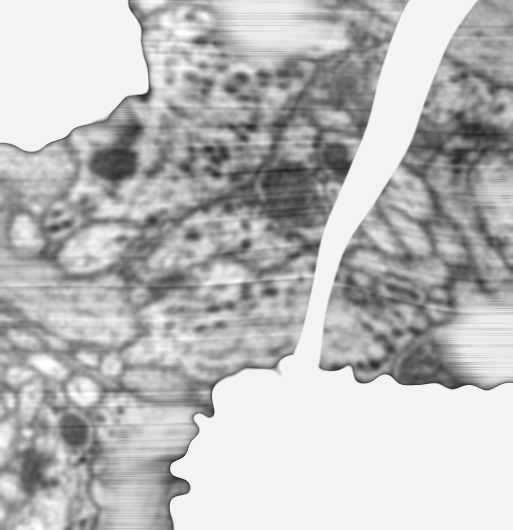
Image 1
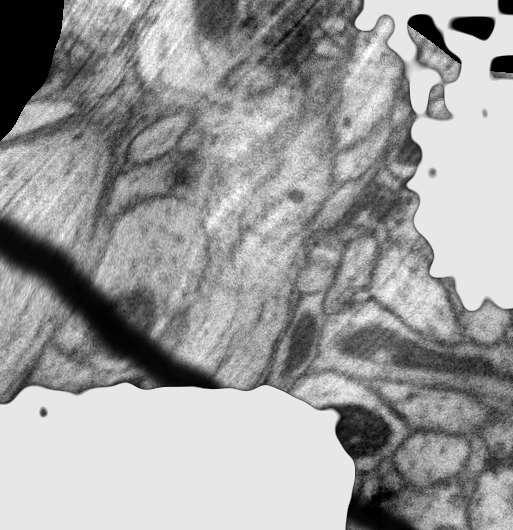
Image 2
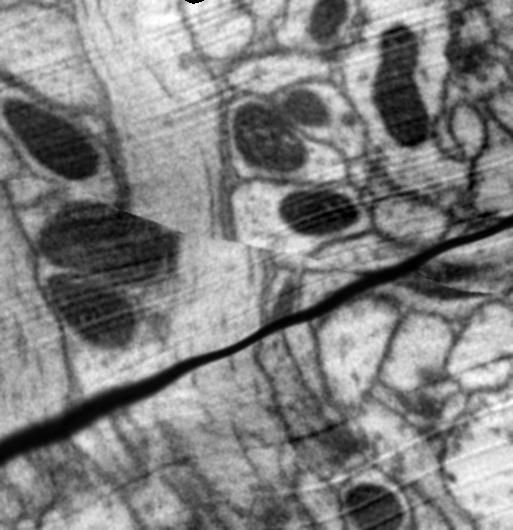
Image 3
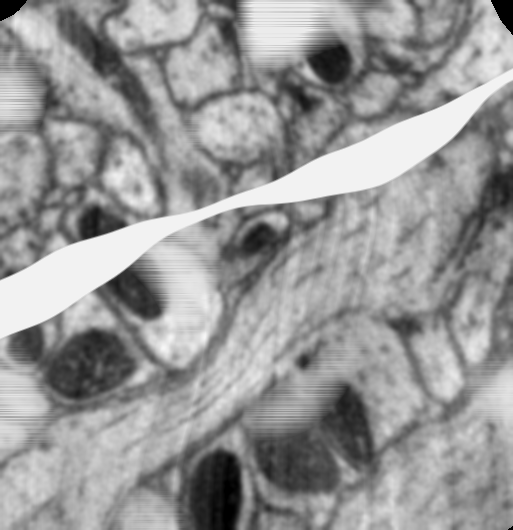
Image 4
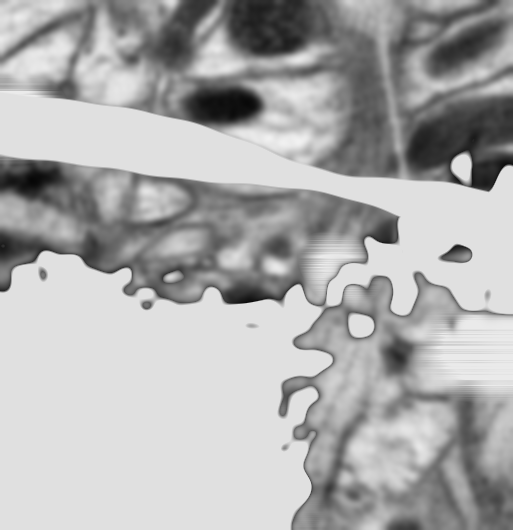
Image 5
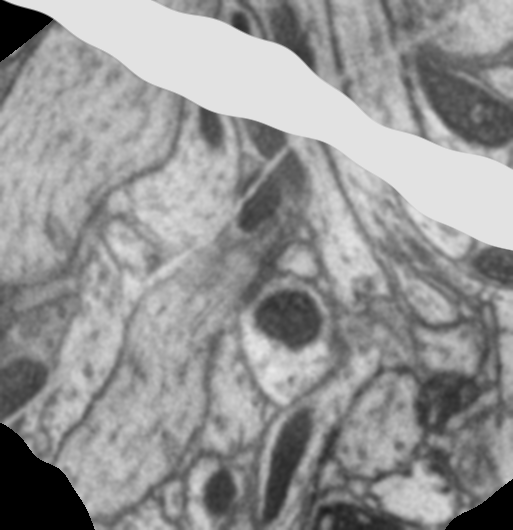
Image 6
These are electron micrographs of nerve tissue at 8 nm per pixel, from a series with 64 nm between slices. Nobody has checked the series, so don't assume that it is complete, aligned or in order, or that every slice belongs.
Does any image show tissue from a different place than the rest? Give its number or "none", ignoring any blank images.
1

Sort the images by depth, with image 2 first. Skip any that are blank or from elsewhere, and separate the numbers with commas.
2, 3, 4, 5, 6

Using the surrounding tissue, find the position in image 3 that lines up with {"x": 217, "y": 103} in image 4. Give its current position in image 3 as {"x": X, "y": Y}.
{"x": 377, "y": 350}

